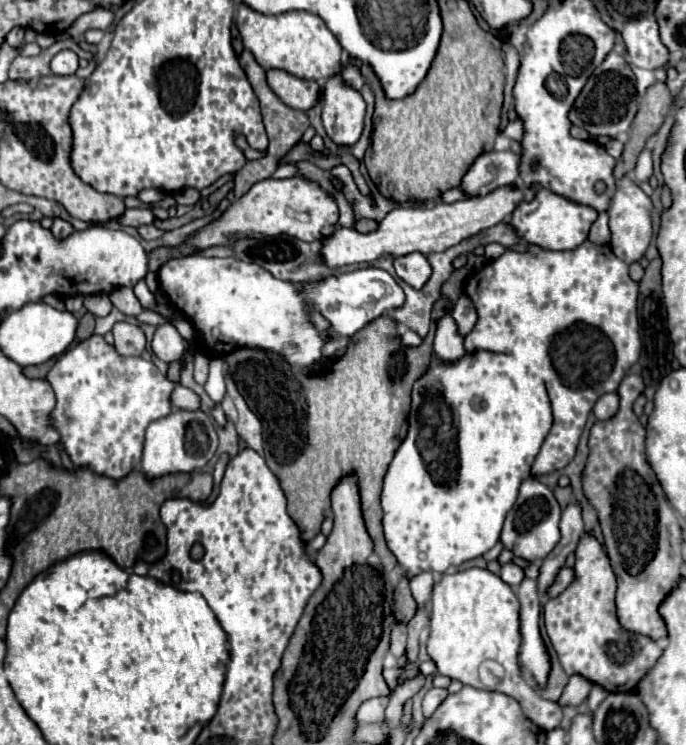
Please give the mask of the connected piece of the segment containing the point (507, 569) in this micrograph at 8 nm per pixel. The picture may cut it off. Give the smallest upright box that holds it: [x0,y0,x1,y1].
[500,562,524,586]

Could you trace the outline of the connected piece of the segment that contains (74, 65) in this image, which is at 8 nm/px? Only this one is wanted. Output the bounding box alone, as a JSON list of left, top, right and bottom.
[50,50,78,76]

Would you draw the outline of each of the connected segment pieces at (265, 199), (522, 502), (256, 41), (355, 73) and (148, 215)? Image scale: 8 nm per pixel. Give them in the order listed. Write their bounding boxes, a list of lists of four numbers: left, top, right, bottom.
[[148,176,338,272],[500,478,562,562],[236,4,342,82],[344,64,364,90],[114,206,154,228]]

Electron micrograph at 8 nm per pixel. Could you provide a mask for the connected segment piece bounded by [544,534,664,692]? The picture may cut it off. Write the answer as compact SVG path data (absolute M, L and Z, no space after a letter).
M592 534L580 538L574 572L576 580L544 604L544 626L558 660L568 676L580 674L606 692L634 692L638 682L662 656L664 642L628 632L620 626L614 604L616 576L604 546Z

